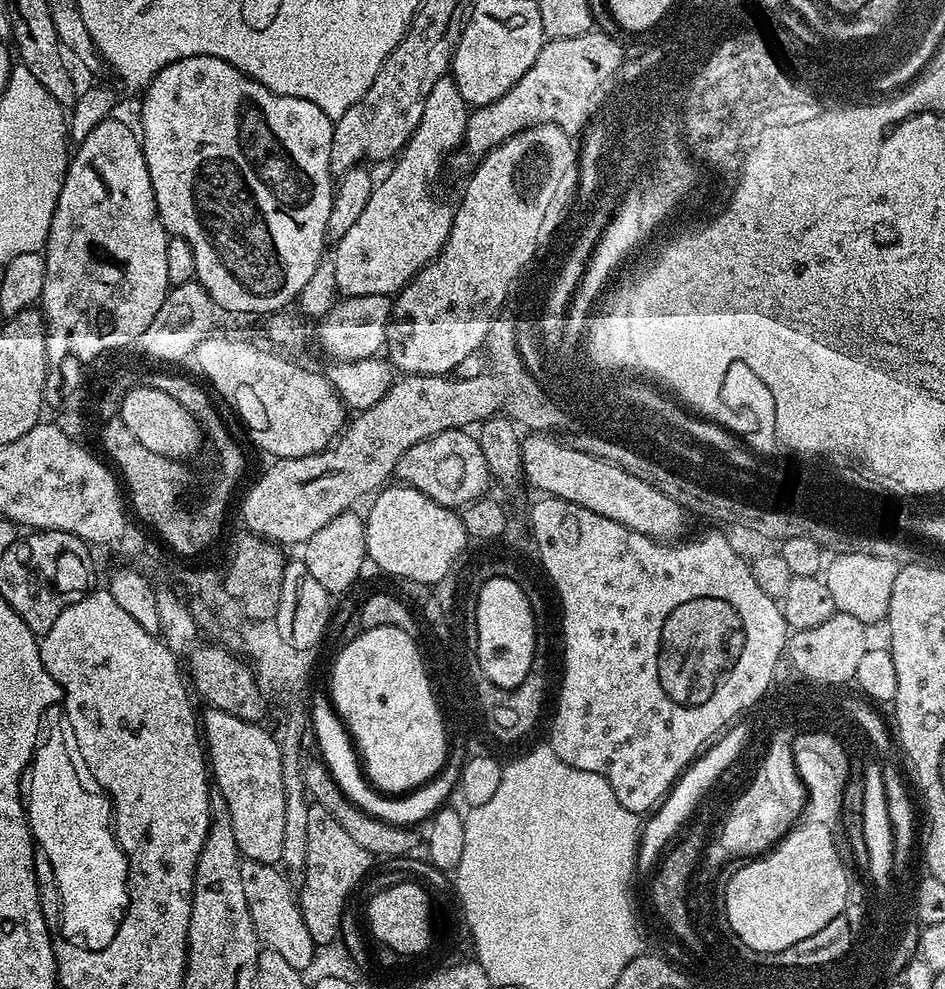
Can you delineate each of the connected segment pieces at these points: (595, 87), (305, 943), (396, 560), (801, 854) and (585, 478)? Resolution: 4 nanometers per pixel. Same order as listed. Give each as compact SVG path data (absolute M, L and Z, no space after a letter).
M599 30L578 34L578 38L545 42L538 58L534 58L534 66L530 66L502 98L469 111L462 152L472 162L479 161L511 136L533 128L535 124L553 124L569 134L583 133L608 95L612 67L619 59L617 42L615 35L607 36Z
M244 860L240 869L246 906L250 906L250 918L254 922L254 930L260 935L261 945L282 954L282 958L286 958L290 966L301 970L307 970L308 967L311 969L316 959L317 945L310 938L310 930L306 930L297 893L294 888L292 892L291 886L288 885L289 877L279 867L259 864L253 860Z
M385 487L375 493L376 501L373 502L372 509L369 510L364 520L364 533L368 547L367 559L371 563L373 560L382 571L389 572L392 576L401 576L402 579L413 580L416 584L435 586L439 582L440 573L444 572L452 556L457 554L457 548L470 544L470 537L460 521L460 512L434 502L416 488L392 487Z
M804 828L802 832L791 829L769 851L759 858L747 861L745 868L740 868L729 880L726 880L725 912L734 934L758 952L781 952L810 934L818 934L830 918L838 918L845 911L850 900L850 893L844 889L844 872L836 864L836 852L832 852L832 840L827 828Z
M525 435L520 449L524 480L532 483L540 494L547 494L558 500L569 500L594 514L602 514L614 522L624 524L651 540L676 542L681 539L679 536L684 532L686 519L684 509L678 506L678 502L666 498L666 494L658 494L654 486L646 486L642 478L634 478L634 474L626 474L626 470L602 458L565 448L558 440L547 440L544 436Z

